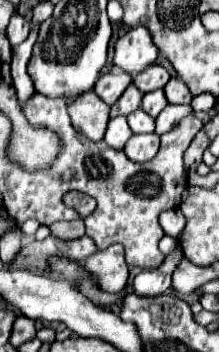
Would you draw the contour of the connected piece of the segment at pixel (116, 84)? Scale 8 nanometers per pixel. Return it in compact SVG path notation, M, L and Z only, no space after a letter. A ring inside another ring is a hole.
M105 73L97 79L93 91L107 103L107 105L113 105L123 89L131 83L131 75L129 73Z

